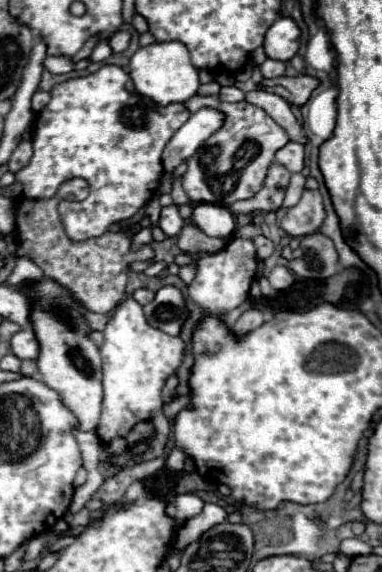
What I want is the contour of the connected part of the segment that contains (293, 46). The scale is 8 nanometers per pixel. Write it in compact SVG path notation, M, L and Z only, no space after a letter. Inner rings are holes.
M287 17L277 19L265 35L265 43L263 43L265 55L269 59L287 63L299 49L299 35L301 31L293 19Z

